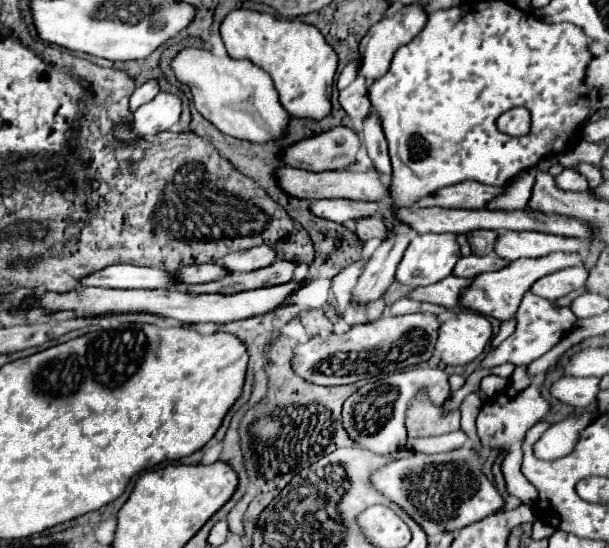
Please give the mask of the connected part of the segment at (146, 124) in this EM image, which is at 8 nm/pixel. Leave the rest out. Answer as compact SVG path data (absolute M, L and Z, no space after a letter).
M160 92L152 102L146 102L134 112L132 130L142 136L154 136L172 128L180 120L182 100L176 94Z

